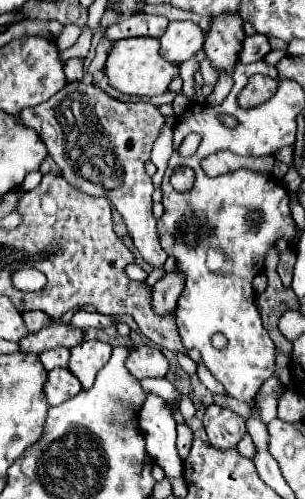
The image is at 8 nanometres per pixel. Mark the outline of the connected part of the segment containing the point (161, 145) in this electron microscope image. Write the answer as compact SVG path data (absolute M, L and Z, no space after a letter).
M165 125L159 139L155 141L153 155L151 155L151 161L157 167L157 173L151 177L155 187L161 187L161 179L163 179L163 173L165 173L165 167L167 167L167 161L171 155L173 155L173 129Z

